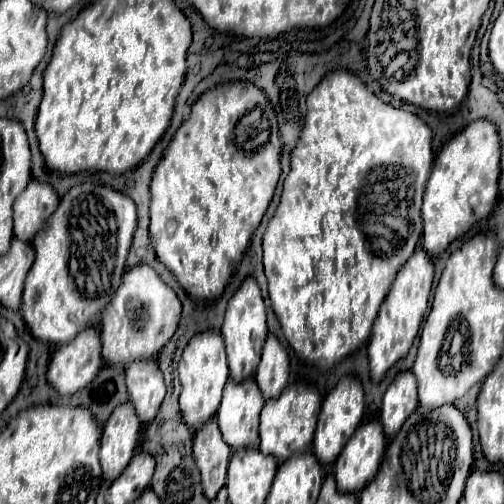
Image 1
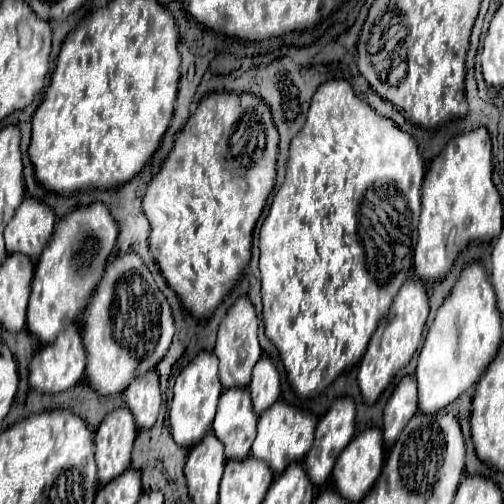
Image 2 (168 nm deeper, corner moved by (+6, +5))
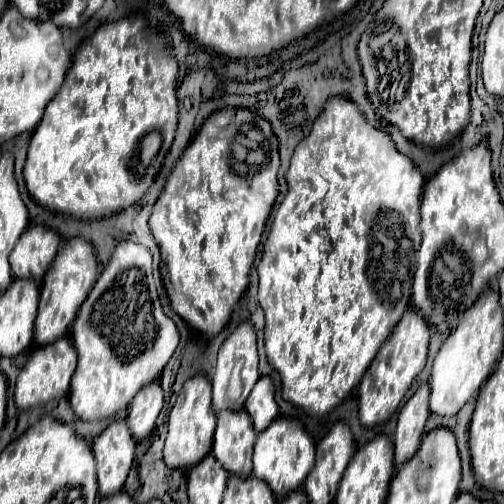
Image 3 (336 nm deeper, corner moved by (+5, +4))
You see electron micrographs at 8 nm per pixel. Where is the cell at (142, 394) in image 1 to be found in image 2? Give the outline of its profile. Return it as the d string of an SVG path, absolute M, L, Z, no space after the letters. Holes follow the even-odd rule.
M149 370L141 378L135 378L125 390L125 404L133 412L139 428L151 428L163 404L159 392L159 374Z

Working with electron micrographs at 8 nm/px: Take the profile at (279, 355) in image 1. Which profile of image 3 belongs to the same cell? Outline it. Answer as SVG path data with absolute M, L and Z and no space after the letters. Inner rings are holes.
M270 377L258 379L254 391L246 399L244 409L250 415L256 433L262 433L278 417L278 405L274 401L274 385Z

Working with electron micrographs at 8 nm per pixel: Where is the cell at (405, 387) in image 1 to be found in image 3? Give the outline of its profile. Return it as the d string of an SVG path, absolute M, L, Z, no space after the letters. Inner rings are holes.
M424 383L418 387L418 391L408 399L408 403L402 407L398 415L398 427L394 435L394 447L396 457L394 463L402 465L406 459L418 451L418 443L422 441L426 421L430 417L430 385Z

